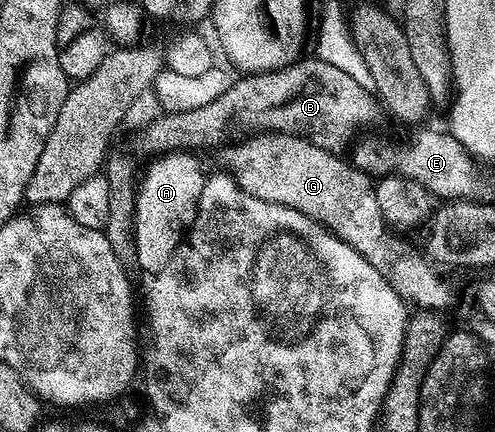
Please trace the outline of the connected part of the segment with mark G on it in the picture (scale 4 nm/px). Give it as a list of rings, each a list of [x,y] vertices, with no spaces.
[[[273,132],[250,138],[242,149],[241,168],[236,168],[235,174],[238,183],[245,191],[259,197],[260,200],[298,209],[299,213],[324,225],[345,244],[351,245],[365,261],[370,262],[393,290],[399,293],[406,304],[439,311],[452,303],[453,293],[448,283],[435,271],[437,269],[434,264],[420,251],[418,246],[413,247],[407,240],[401,238],[404,236],[386,224],[381,208],[379,208],[374,180],[353,166],[352,162],[343,161],[340,154],[325,150],[305,138],[297,135],[277,135]]]

